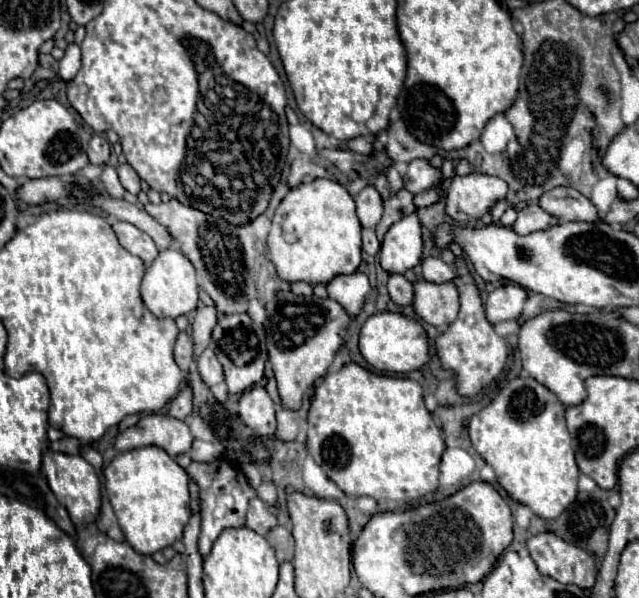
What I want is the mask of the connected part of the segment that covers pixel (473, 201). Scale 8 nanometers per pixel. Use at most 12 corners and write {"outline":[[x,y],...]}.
{"outline":[[456,174],[446,214],[478,220],[508,192],[498,176]]}

